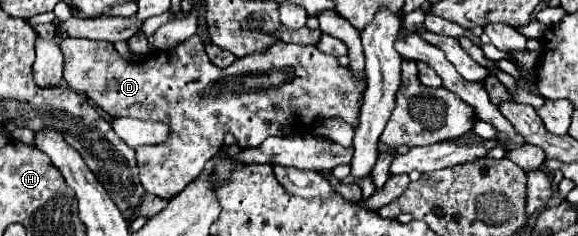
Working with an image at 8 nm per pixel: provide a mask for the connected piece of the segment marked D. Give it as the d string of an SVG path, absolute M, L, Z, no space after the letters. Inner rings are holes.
M193 34L189 40L181 42L179 46L171 48L171 50L159 50L159 52L153 52L149 54L149 58L145 60L137 60L137 62L125 62L115 50L113 50L113 44L111 42L99 42L99 40L87 40L87 38L67 38L61 42L61 50L65 54L65 82L69 84L69 88L73 88L75 92L85 92L87 98L93 102L93 104L99 104L101 110L111 116L111 118L117 118L117 116L135 116L135 118L143 118L143 120L159 120L159 122L167 122L171 126L171 138L163 144L163 146L139 146L137 148L137 166L139 166L139 178L141 178L141 184L145 186L145 190L153 196L159 196L159 198L173 198L175 194L179 194L189 182L193 182L205 168L205 164L221 150L223 146L223 136L225 132L231 132L235 136L235 140L239 142L241 148L247 148L247 146L259 146L265 138L269 136L287 136L287 134L309 134L313 124L315 124L315 118L323 116L323 118L329 118L329 116L341 116L341 120L345 120L347 124L351 124L353 128L359 126L359 108L361 108L361 96L363 96L363 90L367 86L365 78L355 78L355 74L341 66L339 60L335 56L329 56L329 54L323 54L319 52L315 46L299 46L299 44L285 44L285 42L277 42L273 46L269 46L265 52L259 52L259 54L249 54L247 58L237 58L231 66L227 68L217 68L209 62L207 54L205 54L205 46L201 42L201 38L197 34Z

